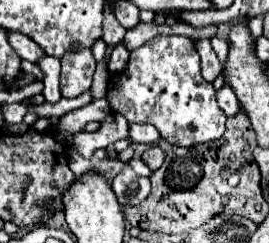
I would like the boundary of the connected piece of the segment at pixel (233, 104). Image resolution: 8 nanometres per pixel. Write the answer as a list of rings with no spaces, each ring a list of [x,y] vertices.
[[[222,85],[222,89],[216,93],[216,101],[218,101],[218,107],[220,107],[228,117],[232,117],[232,115],[236,115],[236,113],[240,111],[240,103],[238,103],[234,91],[232,91],[228,85]]]

